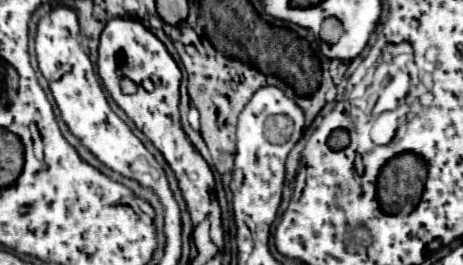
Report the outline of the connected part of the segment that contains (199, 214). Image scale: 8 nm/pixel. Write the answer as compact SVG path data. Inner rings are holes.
M113 18L107 22L101 44L99 44L99 60L97 72L109 90L111 98L119 104L119 108L133 120L133 124L147 136L147 140L163 154L167 164L171 166L177 184L183 192L183 200L191 202L189 216L193 224L209 220L211 224L211 240L221 248L223 244L223 230L221 230L221 210L215 198L215 180L209 170L209 164L203 160L199 152L193 150L191 142L187 140L181 122L179 122L179 66L163 46L147 28L143 28L137 20ZM131 78L141 86L141 82L151 82L151 92L147 86L137 88L135 94L121 92L121 80Z

